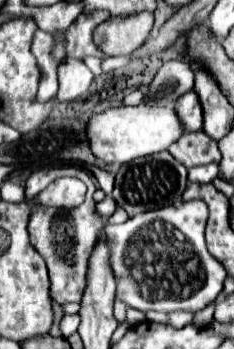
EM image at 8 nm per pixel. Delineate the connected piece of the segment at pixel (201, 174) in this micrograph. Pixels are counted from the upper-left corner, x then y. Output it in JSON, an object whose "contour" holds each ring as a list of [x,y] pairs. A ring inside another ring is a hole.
{"contour":[[[218,164],[194,166],[188,170],[188,180],[192,182],[212,182],[218,176]]]}

